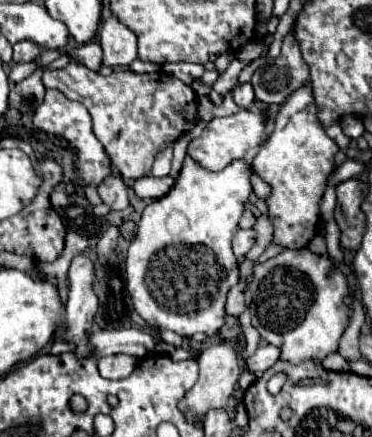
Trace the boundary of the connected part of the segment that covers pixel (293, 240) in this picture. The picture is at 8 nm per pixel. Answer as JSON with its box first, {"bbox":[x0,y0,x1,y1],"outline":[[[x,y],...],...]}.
{"bbox":[252,84,336,250],"outline":[[[308,84],[300,86],[280,106],[274,132],[252,160],[252,170],[272,186],[272,194],[268,196],[266,204],[270,222],[274,224],[274,244],[284,244],[286,248],[298,250],[308,246],[308,242],[314,238],[320,214],[318,202],[324,194],[326,178],[334,170],[336,152],[336,142],[324,132],[318,121],[312,88]]]}

